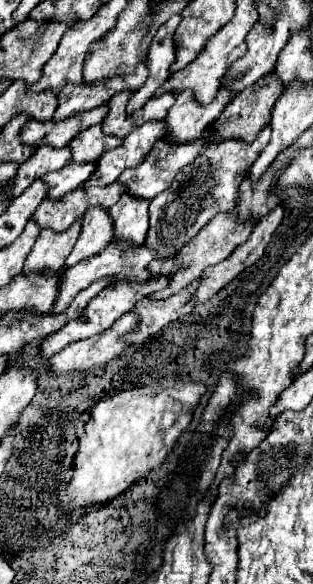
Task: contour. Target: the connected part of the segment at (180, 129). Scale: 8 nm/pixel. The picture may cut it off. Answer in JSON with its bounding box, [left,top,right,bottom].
[166,80,234,144]

